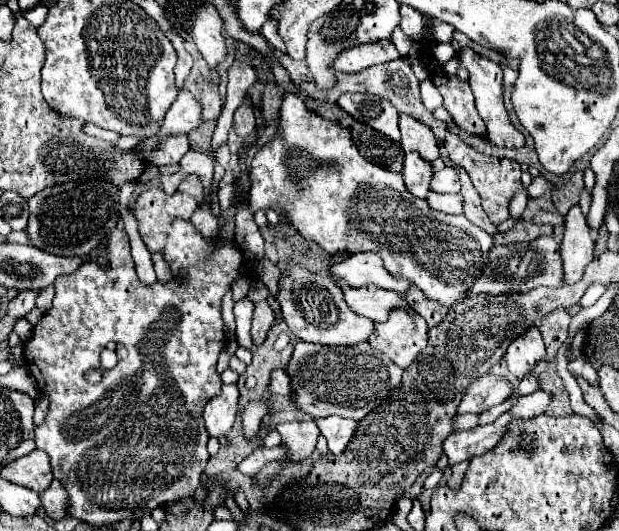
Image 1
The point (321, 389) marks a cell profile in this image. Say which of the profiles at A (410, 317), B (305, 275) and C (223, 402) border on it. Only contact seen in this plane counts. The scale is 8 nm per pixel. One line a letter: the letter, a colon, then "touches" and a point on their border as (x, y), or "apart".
A: touches (385, 355)
B: touches (331, 344)
C: apart

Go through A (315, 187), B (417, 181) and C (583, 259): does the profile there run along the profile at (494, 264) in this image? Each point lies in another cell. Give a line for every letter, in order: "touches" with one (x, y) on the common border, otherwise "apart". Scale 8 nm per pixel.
A: touches (479, 273)
B: apart
C: touches (561, 262)

